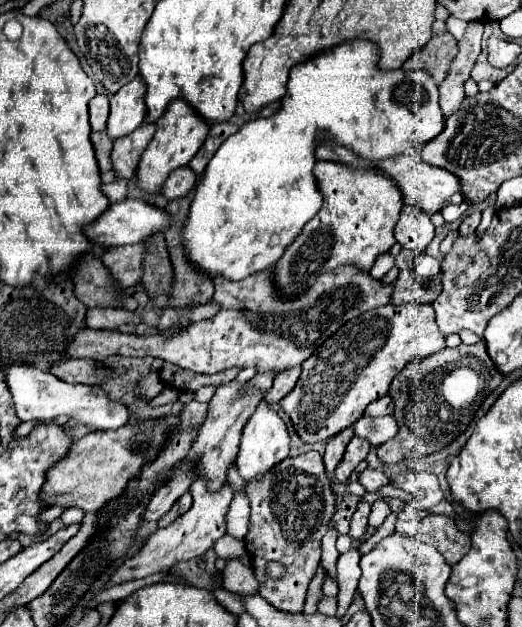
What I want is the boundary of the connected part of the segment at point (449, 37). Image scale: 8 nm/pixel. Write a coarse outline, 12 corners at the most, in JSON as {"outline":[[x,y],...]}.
{"outline":[[446,21],[432,25],[432,39],[402,65],[426,69],[440,85],[456,57],[458,39]]}

